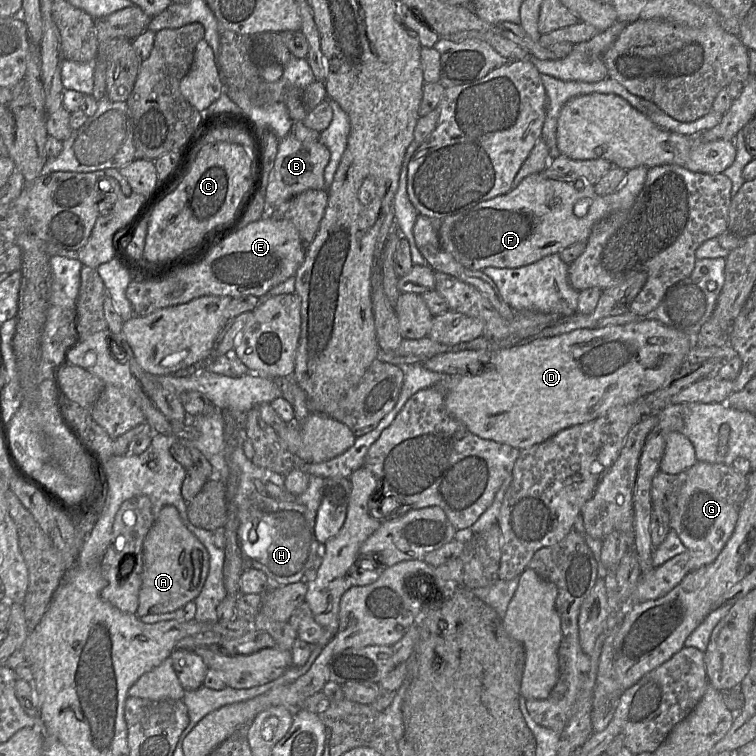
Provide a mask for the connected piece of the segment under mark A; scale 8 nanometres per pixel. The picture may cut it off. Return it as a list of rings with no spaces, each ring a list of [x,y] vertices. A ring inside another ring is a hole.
[[[172,505],[164,506],[143,542],[143,569],[136,615],[163,614],[181,609],[200,594],[209,572],[209,553],[187,528]]]

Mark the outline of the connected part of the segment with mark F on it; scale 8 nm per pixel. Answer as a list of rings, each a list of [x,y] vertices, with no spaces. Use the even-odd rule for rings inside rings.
[[[645,166],[630,169],[617,191],[602,196],[595,192],[592,184],[581,179],[558,181],[547,179],[542,172],[531,174],[506,194],[442,219],[440,244],[457,262],[470,270],[529,265],[548,255],[559,254],[575,243],[586,243],[599,221],[615,212],[630,209],[645,184],[647,173],[648,167]],[[579,200],[587,202],[587,212],[581,217],[574,213],[574,206]]]

